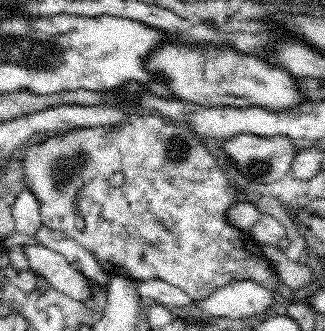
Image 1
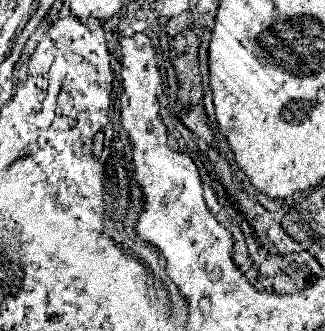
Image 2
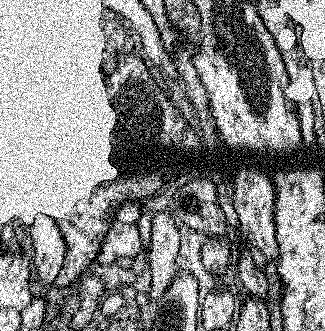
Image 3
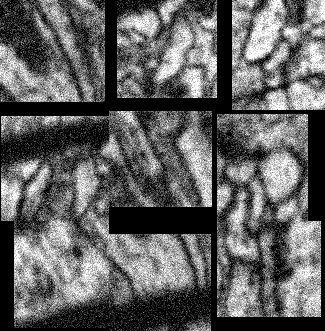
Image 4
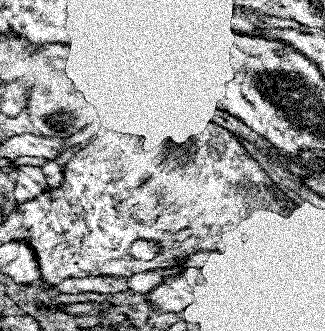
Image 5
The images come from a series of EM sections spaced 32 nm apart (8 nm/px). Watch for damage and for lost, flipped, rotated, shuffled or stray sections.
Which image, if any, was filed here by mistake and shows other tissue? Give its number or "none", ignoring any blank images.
2

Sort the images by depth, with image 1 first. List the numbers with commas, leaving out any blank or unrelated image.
1, 4, 3, 5

